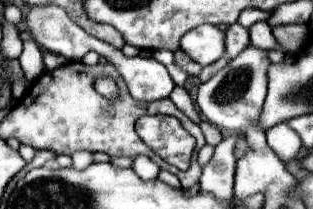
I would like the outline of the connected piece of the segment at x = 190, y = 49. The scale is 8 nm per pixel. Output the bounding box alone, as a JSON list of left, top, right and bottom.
[180,24,224,66]

